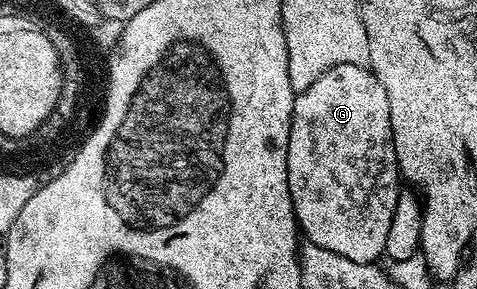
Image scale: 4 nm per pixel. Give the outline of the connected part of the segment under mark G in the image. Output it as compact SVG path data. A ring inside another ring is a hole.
M339 65L326 71L326 75L322 75L322 79L312 83L306 91L295 94L292 102L292 122L290 123L290 143L286 155L286 171L288 172L292 210L296 216L299 232L307 244L317 245L334 255L340 255L342 259L348 259L359 265L371 265L379 262L381 260L379 257L385 256L386 235L390 231L390 219L394 219L394 207L402 192L402 178L396 162L394 139L390 131L390 103L386 103L386 91L382 91L382 83L378 83L378 79L372 74L371 69L362 65Z

